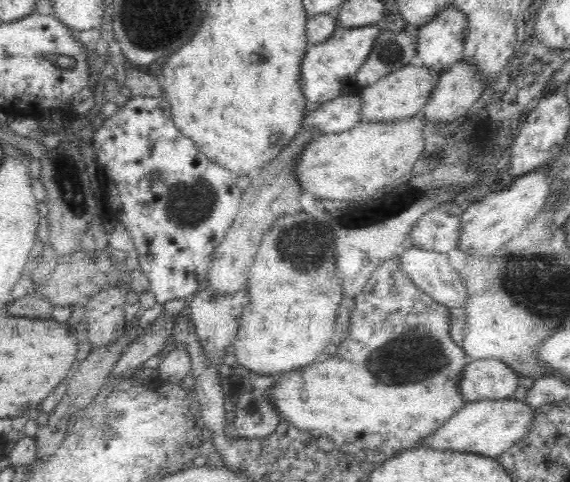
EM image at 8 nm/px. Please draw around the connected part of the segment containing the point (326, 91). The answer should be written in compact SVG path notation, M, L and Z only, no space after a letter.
M338 24L333 35L317 45L308 46L301 65L301 90L310 106L318 106L332 99L357 93L357 72L368 59L382 24L345 28Z

